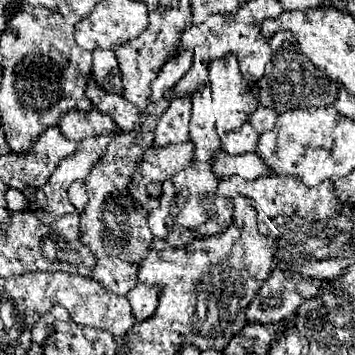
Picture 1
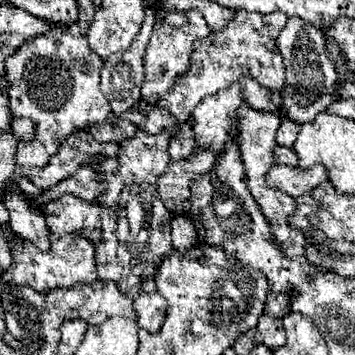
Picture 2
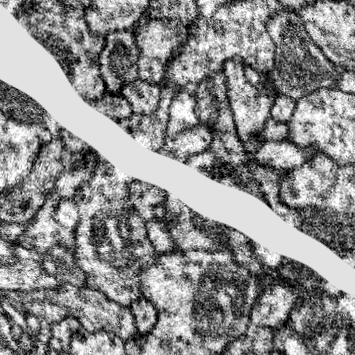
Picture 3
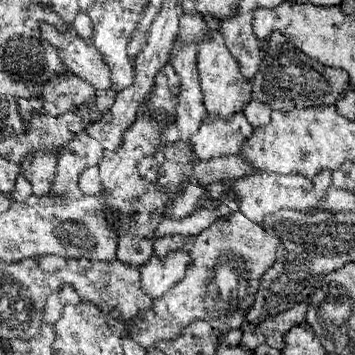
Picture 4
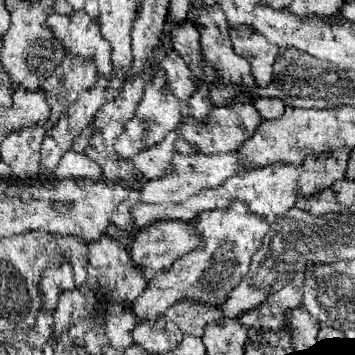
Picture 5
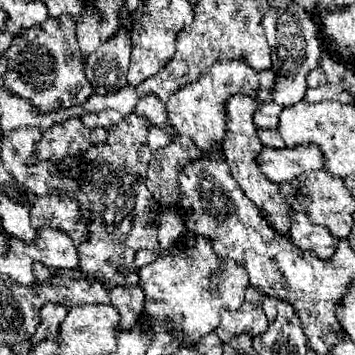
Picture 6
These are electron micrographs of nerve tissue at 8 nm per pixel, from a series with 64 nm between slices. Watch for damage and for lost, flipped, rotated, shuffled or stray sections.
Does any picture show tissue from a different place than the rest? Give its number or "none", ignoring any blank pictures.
none

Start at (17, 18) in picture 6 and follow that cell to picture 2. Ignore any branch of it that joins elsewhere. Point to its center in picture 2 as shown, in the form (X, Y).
(13, 28)

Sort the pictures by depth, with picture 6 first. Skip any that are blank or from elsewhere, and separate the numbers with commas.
6, 2, 3, 1, 4, 5

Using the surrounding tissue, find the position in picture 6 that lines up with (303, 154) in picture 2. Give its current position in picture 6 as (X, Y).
(283, 138)

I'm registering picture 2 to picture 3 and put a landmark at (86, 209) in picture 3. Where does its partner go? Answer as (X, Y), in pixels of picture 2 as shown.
(113, 184)

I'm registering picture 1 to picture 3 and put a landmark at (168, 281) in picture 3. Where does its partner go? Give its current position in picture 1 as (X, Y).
(167, 276)

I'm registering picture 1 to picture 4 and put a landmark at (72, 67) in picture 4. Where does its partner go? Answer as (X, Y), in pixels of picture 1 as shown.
(87, 94)

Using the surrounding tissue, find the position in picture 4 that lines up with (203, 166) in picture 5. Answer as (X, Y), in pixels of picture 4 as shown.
(188, 172)

